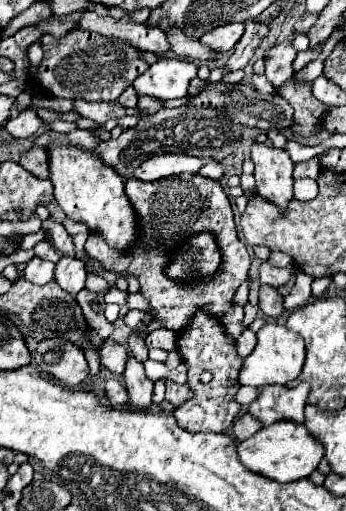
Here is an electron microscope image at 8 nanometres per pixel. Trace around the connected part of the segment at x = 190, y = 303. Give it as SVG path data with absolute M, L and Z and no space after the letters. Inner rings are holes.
M180 174L180 176L170 176L170 178L160 178L158 182L138 182L138 178L128 178L126 180L126 194L128 194L128 198L130 198L130 202L132 202L132 206L134 206L134 210L136 210L136 214L138 214L138 218L140 218L140 240L138 240L138 244L128 252L128 254L122 254L120 256L120 252L118 250L114 250L114 248L110 248L104 240L102 240L102 236L98 236L98 234L90 234L88 236L88 240L86 240L86 244L84 244L84 250L92 256L92 258L96 258L96 260L100 260L102 262L102 266L104 268L108 268L110 272L118 272L118 274L132 274L132 276L136 276L138 278L138 282L140 282L140 294L152 304L152 308L154 308L154 316L162 322L162 326L164 328L168 328L168 330L182 330L182 328L186 328L188 326L188 322L190 322L190 318L192 318L192 314L196 312L196 308L202 308L207 306L207 309L210 310L208 314L224 314L230 306L232 306L232 298L234 298L234 292L238 290L238 286L246 280L246 276L248 276L248 268L250 268L250 254L248 254L248 250L246 250L246 246L240 242L240 238L238 238L238 232L236 232L236 226L234 226L234 214L232 214L232 206L230 206L230 200L228 200L228 196L226 196L226 192L224 192L224 188L222 188L222 184L218 182L218 180L212 180L212 178L204 178L204 176L200 176L200 174ZM200 230L208 230L208 232L212 232L212 234L216 234L216 238L218 238L218 246L220 246L220 250L222 250L222 268L220 268L220 272L218 272L218 276L214 276L212 280L199 280L199 283L194 285L192 288L190 286L182 286L182 284L178 284L178 282L172 282L170 278L166 278L164 276L164 266L168 264L168 256L166 256L166 250L172 246L172 244L176 244L176 242L180 242L182 238L188 238L188 236L192 236L192 234L196 234L196 232L200 232Z

